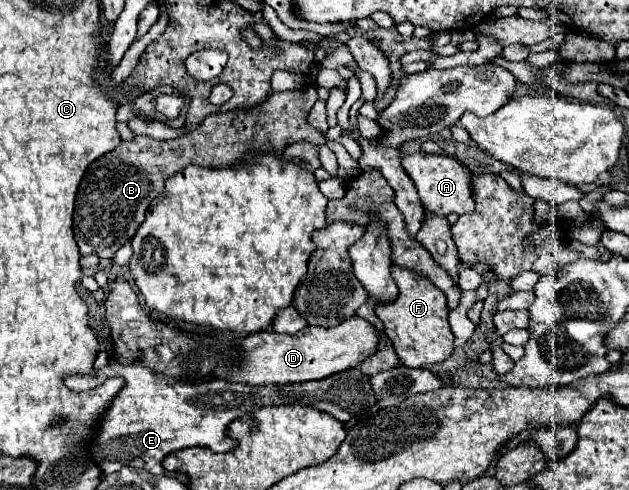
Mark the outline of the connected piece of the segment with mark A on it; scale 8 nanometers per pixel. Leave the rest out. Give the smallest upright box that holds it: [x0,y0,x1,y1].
[402,154,474,216]

